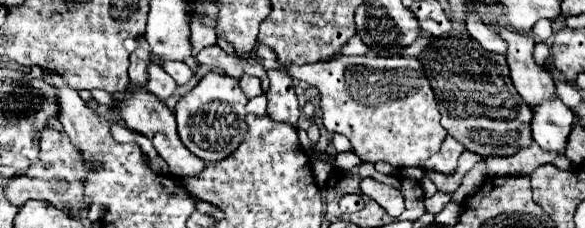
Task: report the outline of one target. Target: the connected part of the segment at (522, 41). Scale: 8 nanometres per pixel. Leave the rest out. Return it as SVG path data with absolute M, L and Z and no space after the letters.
M501 31L499 37L507 43L505 57L511 71L511 81L527 105L557 99L551 73L535 63L535 39L513 31Z

